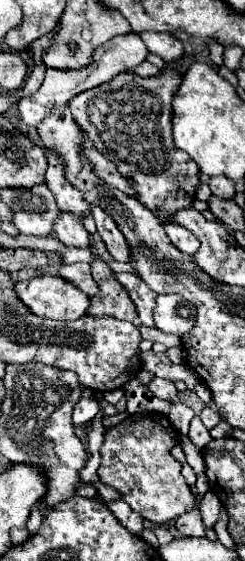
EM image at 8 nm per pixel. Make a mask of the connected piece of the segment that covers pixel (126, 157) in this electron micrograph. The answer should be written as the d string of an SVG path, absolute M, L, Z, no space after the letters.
M163 69L159 75L147 77L147 79L135 73L123 73L119 77L113 77L113 81L107 81L95 89L79 93L67 103L67 107L73 113L73 121L91 139L95 149L101 155L105 155L109 161L113 161L119 173L131 181L131 185L135 187L139 195L139 201L151 211L161 209L159 221L163 225L171 223L169 215L173 211L187 209L193 205L193 195L199 187L199 167L195 165L195 161L191 161L187 153L175 147L173 137L171 137L171 111L173 111L171 99L173 99L175 89L179 87L179 81L181 81L181 75L173 69Z

